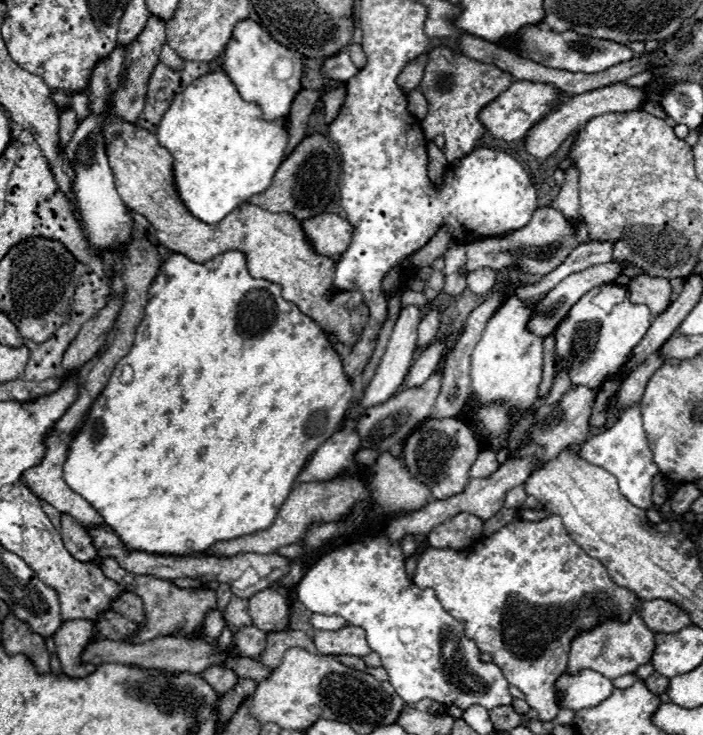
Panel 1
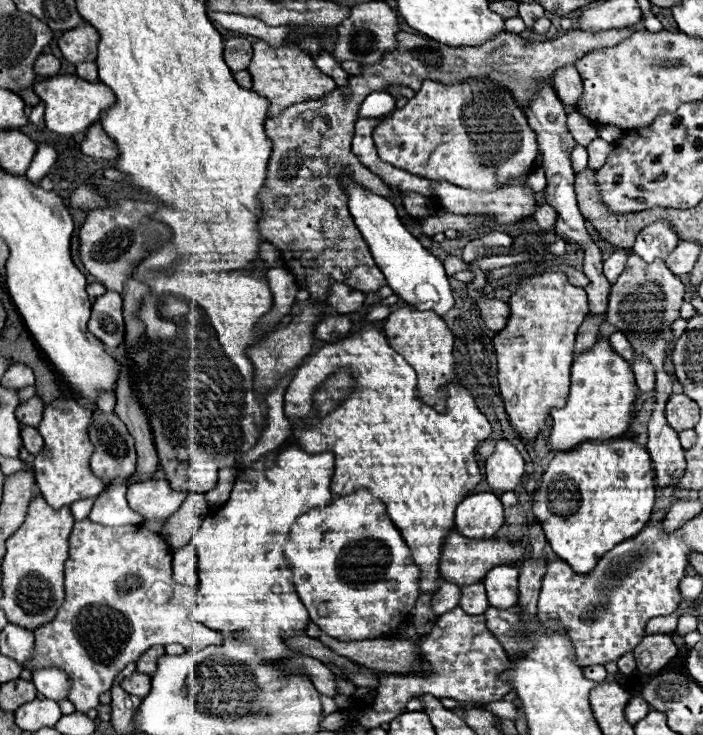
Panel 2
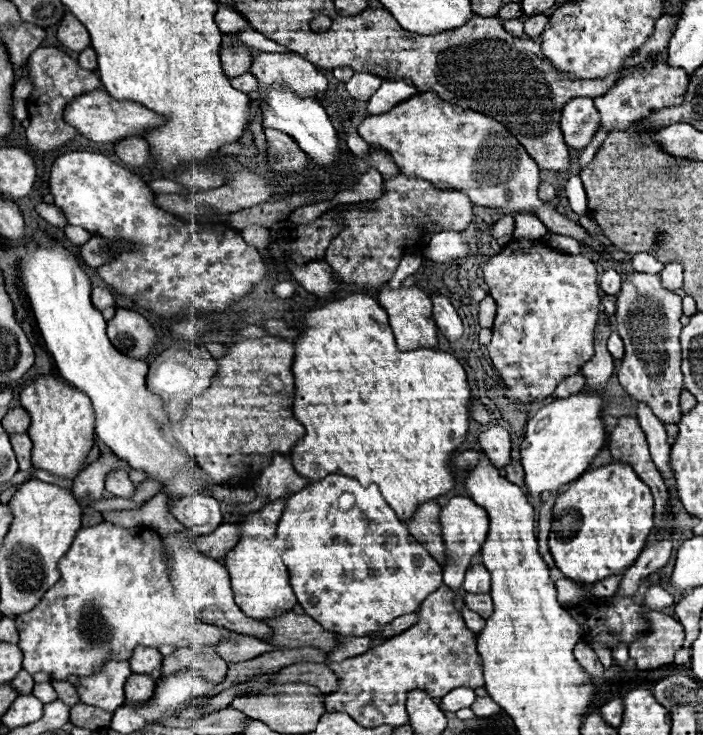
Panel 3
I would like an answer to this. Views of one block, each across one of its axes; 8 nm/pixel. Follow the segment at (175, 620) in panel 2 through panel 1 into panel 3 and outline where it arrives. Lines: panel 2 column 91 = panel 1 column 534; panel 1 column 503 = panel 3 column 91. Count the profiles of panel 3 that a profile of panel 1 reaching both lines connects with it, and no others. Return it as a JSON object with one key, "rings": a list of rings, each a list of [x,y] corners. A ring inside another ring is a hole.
{"rings":[[[110,522],[94,528],[80,528],[68,554],[60,560],[60,580],[46,590],[40,604],[14,618],[18,630],[18,646],[24,652],[24,670],[30,674],[48,672],[54,680],[64,680],[68,674],[88,676],[106,660],[128,660],[136,646],[158,648],[170,644],[174,648],[192,646],[200,652],[204,646],[216,648],[218,640],[230,630],[204,624],[198,618],[182,618],[182,604],[176,600],[174,586],[168,580],[168,564],[162,558],[162,540],[154,530],[126,530]]]}

